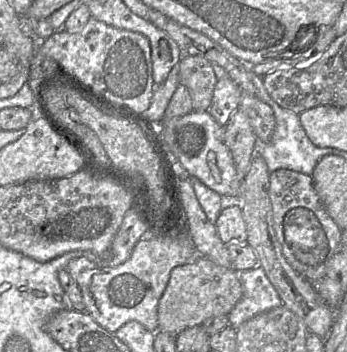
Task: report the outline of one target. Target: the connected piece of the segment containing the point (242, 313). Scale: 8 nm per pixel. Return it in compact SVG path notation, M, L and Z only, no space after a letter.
M261 266L239 272L238 279L242 296L227 315L229 326L235 330L256 315L283 305Z

